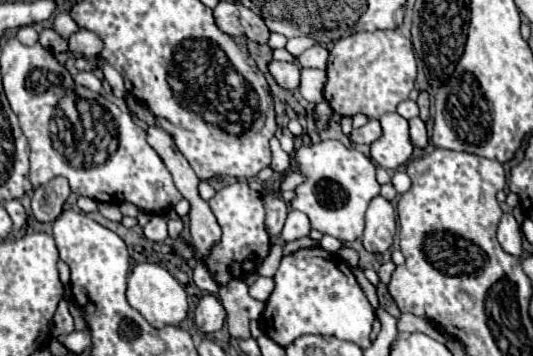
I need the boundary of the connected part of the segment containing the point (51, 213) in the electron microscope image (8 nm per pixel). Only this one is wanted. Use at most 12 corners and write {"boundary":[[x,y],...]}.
{"boundary":[[65,178],[39,186],[31,212],[39,222],[53,222],[71,194]]}

